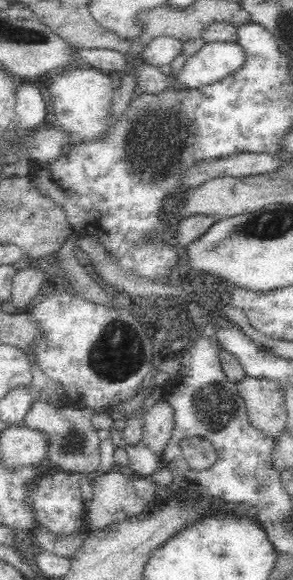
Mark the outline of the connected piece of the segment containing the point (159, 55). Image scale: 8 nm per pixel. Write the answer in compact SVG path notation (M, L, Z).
M157 35L153 37L143 51L140 58L150 65L159 66L169 71L175 58L183 51L183 42L171 35Z

